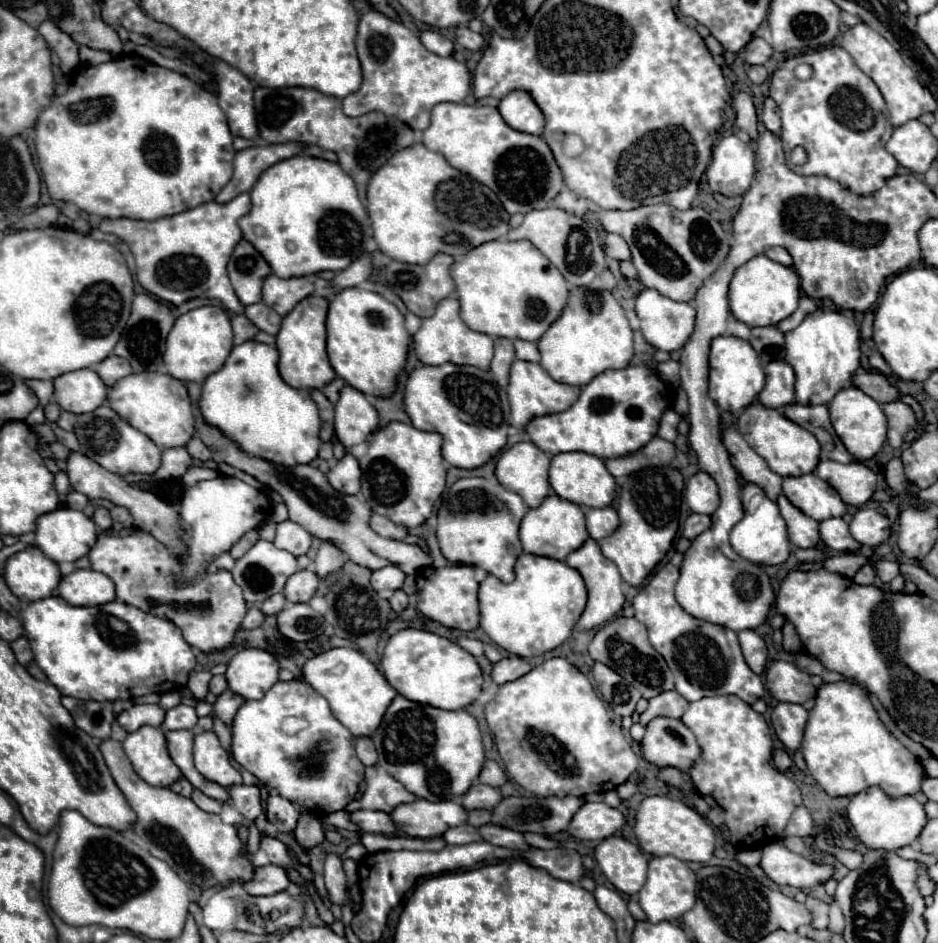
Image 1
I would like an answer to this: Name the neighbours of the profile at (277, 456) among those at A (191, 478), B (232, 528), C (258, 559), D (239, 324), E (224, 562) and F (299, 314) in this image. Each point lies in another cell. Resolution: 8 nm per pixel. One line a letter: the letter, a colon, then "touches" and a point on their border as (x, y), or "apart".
A: apart
B: apart
C: apart
D: touches (244, 341)
E: apart
F: touches (282, 377)

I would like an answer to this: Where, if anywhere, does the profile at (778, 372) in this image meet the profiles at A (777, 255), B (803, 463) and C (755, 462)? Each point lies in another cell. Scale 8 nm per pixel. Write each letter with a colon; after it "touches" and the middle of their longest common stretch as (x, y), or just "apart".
A: apart
B: touches (765, 405)
C: apart

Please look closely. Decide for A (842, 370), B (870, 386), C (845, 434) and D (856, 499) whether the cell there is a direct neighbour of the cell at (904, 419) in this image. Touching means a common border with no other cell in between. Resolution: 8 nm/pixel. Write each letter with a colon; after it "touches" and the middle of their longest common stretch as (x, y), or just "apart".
A: apart
B: touches (889, 401)
C: touches (886, 421)
D: apart

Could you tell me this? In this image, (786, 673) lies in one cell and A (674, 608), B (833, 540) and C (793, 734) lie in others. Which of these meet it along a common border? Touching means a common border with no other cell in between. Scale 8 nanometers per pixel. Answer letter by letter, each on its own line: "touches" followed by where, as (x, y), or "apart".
A: touches (764, 683)
B: apart
C: touches (791, 702)

